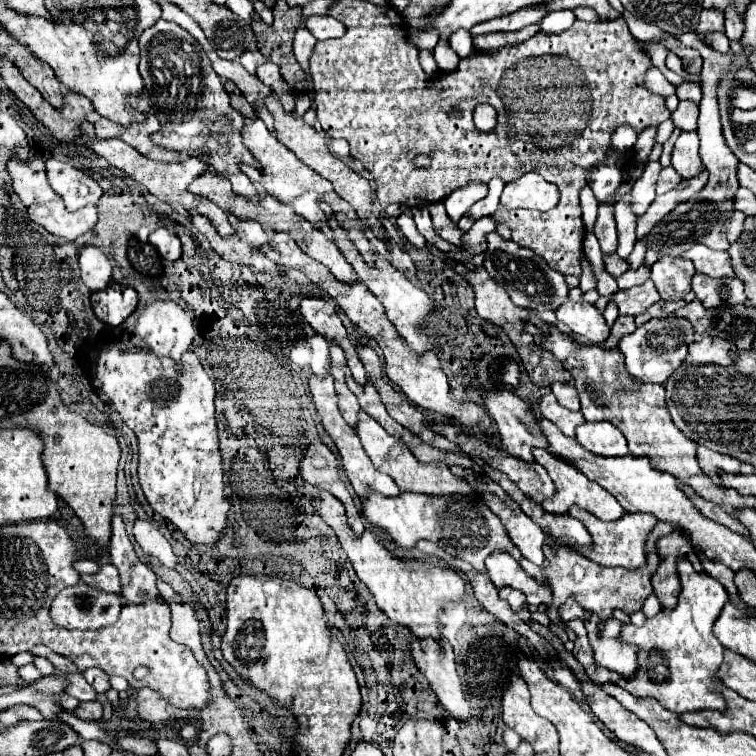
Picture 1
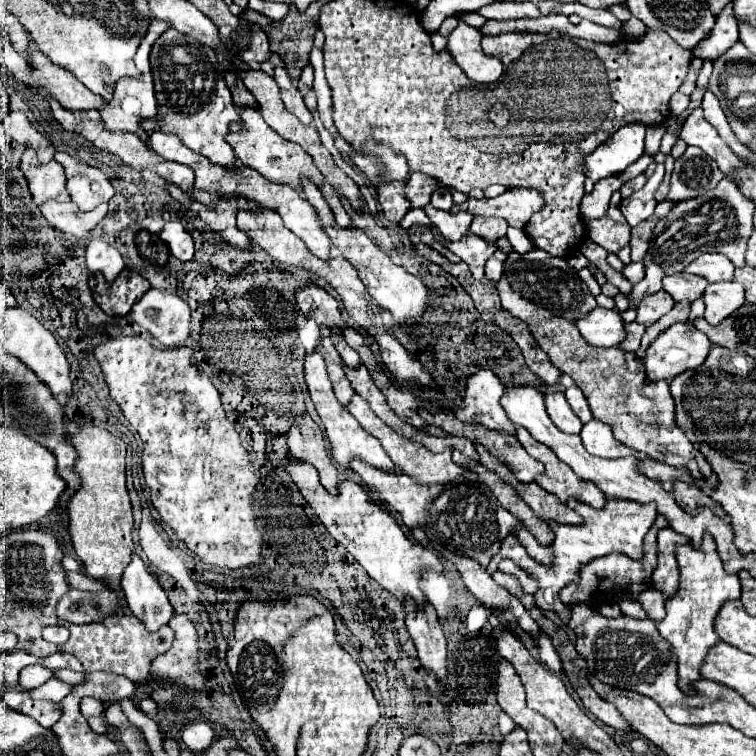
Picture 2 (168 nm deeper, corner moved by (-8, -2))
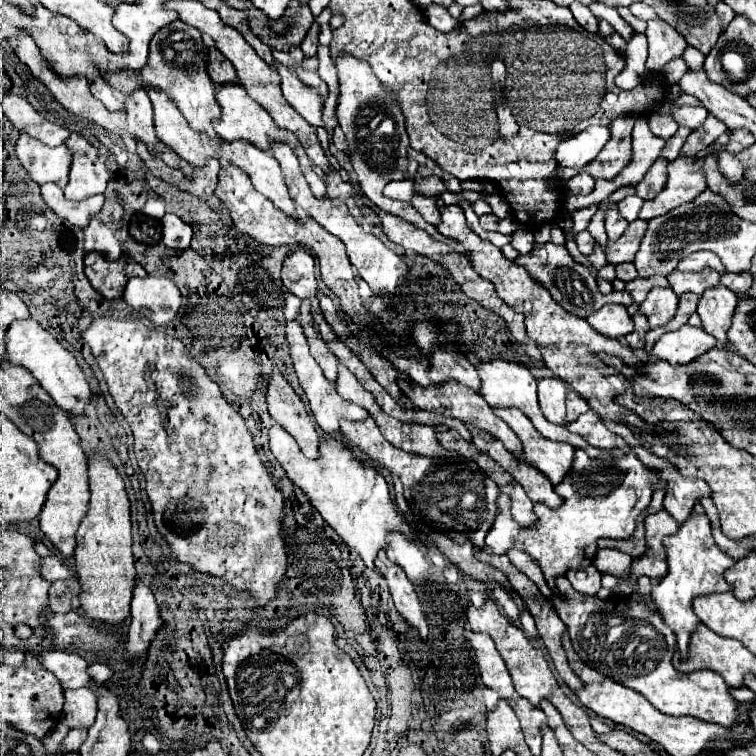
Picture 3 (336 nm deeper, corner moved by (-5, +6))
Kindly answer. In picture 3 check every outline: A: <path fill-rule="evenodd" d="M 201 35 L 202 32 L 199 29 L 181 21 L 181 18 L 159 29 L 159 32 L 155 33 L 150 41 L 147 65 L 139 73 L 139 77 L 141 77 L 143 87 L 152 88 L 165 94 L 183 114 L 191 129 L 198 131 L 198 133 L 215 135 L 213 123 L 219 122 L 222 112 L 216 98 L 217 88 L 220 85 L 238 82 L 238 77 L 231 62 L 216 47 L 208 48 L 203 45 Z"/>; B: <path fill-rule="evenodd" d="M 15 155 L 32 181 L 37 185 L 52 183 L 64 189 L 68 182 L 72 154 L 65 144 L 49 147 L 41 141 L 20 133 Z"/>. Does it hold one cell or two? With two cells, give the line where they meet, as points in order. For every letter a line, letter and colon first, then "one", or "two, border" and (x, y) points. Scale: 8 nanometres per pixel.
A: two, border (208, 48), (206, 70), (210, 79), (217, 86)
B: one

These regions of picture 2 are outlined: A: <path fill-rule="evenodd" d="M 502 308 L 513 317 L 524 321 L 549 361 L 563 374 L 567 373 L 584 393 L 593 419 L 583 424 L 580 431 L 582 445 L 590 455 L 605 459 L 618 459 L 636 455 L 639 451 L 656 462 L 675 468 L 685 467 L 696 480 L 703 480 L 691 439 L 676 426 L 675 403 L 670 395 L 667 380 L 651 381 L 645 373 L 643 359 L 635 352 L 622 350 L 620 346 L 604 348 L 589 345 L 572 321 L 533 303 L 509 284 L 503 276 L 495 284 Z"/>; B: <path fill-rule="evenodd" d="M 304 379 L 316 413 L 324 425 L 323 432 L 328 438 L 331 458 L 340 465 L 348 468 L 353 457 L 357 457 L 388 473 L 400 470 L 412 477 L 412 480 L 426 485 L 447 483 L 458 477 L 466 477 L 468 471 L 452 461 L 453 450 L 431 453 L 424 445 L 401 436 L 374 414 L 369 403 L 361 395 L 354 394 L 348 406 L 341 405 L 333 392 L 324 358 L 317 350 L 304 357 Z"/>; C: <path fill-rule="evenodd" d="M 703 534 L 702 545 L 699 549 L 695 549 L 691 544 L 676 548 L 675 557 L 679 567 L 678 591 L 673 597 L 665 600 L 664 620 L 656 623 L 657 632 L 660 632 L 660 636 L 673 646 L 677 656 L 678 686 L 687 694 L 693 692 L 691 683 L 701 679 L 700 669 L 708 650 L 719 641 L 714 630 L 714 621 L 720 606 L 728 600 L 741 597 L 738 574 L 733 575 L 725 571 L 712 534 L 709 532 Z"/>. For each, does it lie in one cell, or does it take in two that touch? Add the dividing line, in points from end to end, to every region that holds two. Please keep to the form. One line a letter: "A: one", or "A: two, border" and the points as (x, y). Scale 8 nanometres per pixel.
A: two, border (593, 418), (606, 424), (612, 433), (631, 449)
B: two, border (346, 406), (345, 408), (379, 442), (395, 469)
C: one

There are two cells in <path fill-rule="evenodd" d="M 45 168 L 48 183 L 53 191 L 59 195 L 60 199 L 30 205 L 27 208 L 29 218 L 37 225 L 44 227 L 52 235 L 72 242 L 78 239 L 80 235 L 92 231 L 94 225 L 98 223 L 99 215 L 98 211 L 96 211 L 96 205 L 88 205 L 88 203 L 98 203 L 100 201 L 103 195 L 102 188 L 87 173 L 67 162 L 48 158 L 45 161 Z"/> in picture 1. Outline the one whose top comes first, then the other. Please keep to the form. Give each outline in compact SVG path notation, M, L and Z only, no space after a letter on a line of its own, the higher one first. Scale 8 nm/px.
M48 158L45 168L50 187L63 200L68 211L76 211L88 203L98 203L102 198L102 188L96 180L72 164Z
M61 199L35 203L27 208L27 212L31 221L52 235L71 242L92 231L99 218L96 205L86 205L70 212Z

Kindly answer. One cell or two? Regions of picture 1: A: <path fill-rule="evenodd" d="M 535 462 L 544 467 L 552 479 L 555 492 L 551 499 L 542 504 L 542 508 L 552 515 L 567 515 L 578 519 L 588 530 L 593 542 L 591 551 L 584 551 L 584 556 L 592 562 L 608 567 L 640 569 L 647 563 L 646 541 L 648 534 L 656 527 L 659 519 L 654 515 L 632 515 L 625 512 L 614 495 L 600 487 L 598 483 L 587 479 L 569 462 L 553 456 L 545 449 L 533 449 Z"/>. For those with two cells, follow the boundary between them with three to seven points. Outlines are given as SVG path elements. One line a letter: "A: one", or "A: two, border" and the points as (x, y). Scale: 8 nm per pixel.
A: two, border (568, 513), (573, 505), (580, 506), (607, 521), (620, 518), (627, 513)

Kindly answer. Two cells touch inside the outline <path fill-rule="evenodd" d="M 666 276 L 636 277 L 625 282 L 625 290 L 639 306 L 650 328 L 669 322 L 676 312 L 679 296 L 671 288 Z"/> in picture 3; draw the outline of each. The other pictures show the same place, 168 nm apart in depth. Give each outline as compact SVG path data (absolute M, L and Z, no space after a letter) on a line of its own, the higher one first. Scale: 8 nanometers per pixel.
M637 276L635 280L625 282L625 290L633 298L633 303L639 306L653 287L667 287L668 285L666 276L651 276L649 278Z
M655 286L639 304L638 312L643 313L650 328L654 328L669 322L676 312L678 302L679 296L671 288Z

